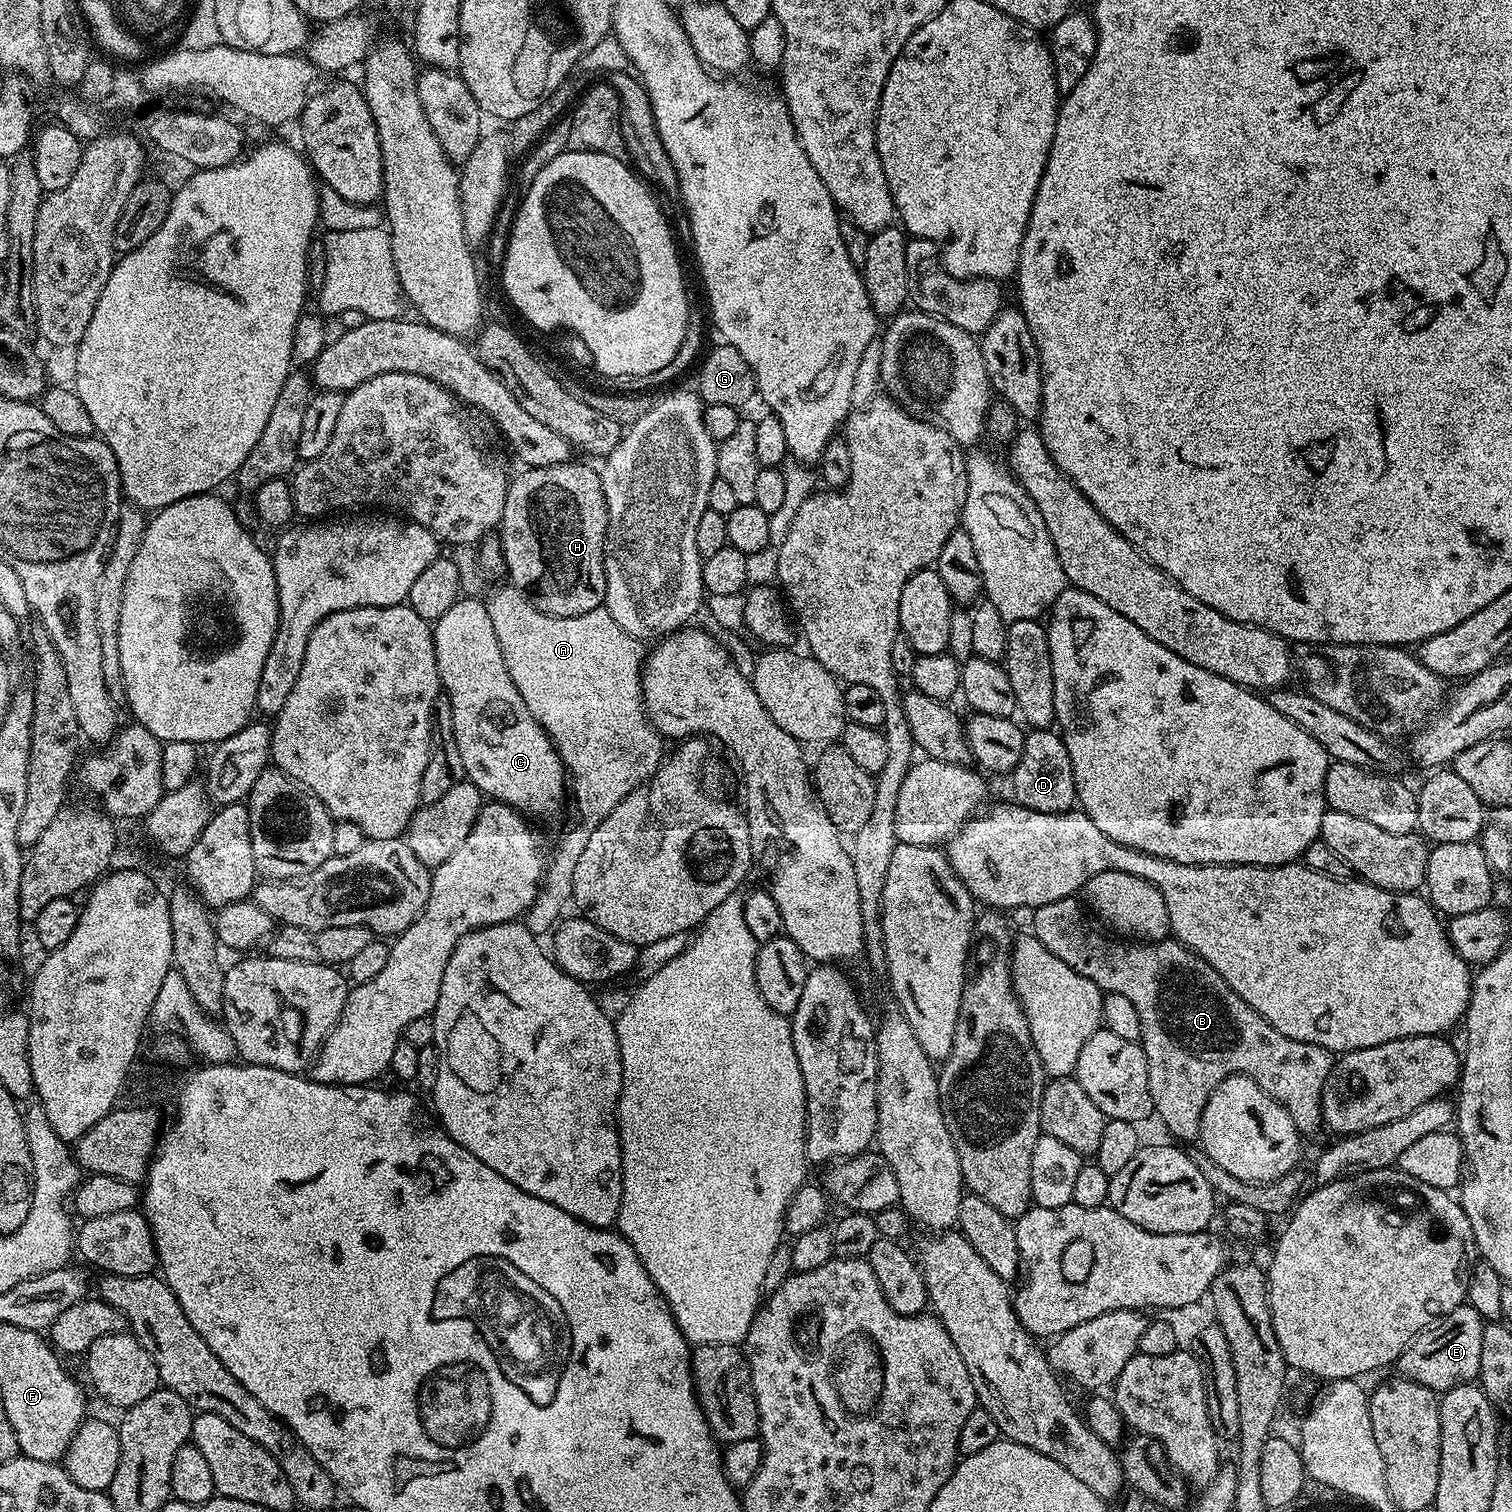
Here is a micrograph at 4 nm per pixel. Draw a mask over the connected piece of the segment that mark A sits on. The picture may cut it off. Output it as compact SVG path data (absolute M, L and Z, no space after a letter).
M511 586L496 588L486 596L490 622L494 622L496 643L500 645L508 676L518 686L526 710L544 727L544 732L552 739L564 771L570 777L570 800L576 803L580 815L580 828L576 828L560 844L560 853L551 857L546 868L546 883L537 893L522 923L536 937L544 938L555 929L565 915L564 907L573 903L574 866L592 831L605 820L626 794L652 779L666 756L665 741L659 732L648 723L642 707L640 673L646 659L646 648L635 636L628 635L614 622L607 607L601 606L586 614L577 616L551 616L538 610L523 592Z

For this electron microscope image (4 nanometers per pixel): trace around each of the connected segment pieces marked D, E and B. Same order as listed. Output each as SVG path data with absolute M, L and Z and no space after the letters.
M1037 728L1029 731L1024 737L1022 758L1018 766L1010 773L1012 792L1015 803L1024 808L1038 810L1042 814L1071 812L1077 807L1076 783L1072 759L1064 745L1064 738L1059 731L1052 728Z
M1467 1302L1459 1304L1453 1312L1423 1328L1408 1344L1398 1361L1399 1375L1437 1394L1446 1393L1460 1384L1471 1383L1479 1377L1485 1323L1478 1310L1471 1308Z
M1076 898L1067 900L1055 900L1049 904L1044 904L1040 908L1035 909L1031 913L1032 928L1031 935L1038 938L1038 942L1042 942L1042 946L1046 946L1046 950L1050 950L1050 954L1054 954L1054 958L1062 958L1062 962L1066 962L1066 966L1070 966L1074 970L1078 970L1078 974L1082 974L1086 978L1090 978L1090 982L1094 982L1100 987L1101 992L1107 994L1122 994L1130 1003L1138 1010L1138 1018L1142 1022L1142 1034L1138 1041L1141 1048L1144 1049L1144 1057L1146 1058L1146 1074L1148 1075L1148 1089L1150 1090L1150 1098L1152 1099L1152 1107L1155 1115L1160 1115L1162 1123L1168 1127L1168 1132L1177 1141L1192 1140L1195 1141L1200 1134L1200 1119L1202 1118L1202 1110L1206 1106L1206 1102L1210 1098L1210 1094L1214 1094L1214 1090L1226 1078L1231 1076L1249 1076L1256 1085L1262 1090L1266 1090L1266 1094L1270 1094L1270 1098L1274 1098L1283 1106L1290 1114L1290 1118L1294 1122L1294 1126L1301 1134L1308 1132L1321 1131L1322 1117L1320 1115L1320 1100L1323 1098L1324 1083L1326 1078L1332 1074L1332 1065L1334 1063L1333 1053L1326 1048L1319 1048L1316 1044L1307 1044L1301 1040L1290 1038L1286 1034L1282 1034L1269 1020L1262 1018L1262 1014L1258 1014L1251 1008L1246 1001L1241 998L1237 992L1222 978L1222 974L1218 974L1218 970L1214 970L1214 966L1210 966L1210 962L1206 962L1192 949L1187 948L1175 938L1165 938L1155 942L1121 942L1119 939L1113 938L1111 935L1103 936L1090 921L1084 917L1085 909L1080 909L1081 901Z

